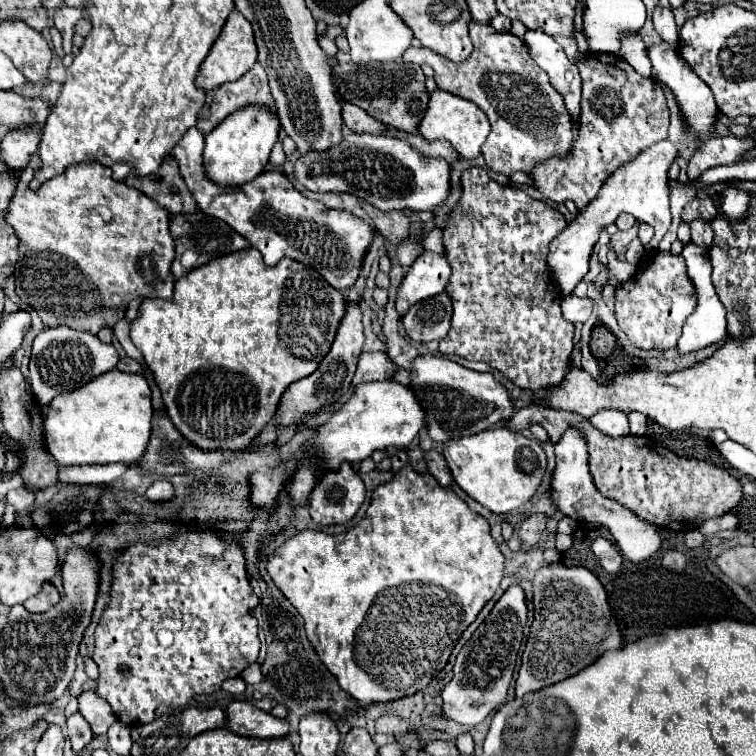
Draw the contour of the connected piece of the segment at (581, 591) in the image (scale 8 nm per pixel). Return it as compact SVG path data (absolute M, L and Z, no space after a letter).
M545 565L533 579L533 623L519 669L517 697L559 683L589 667L603 651L623 645L621 631L611 615L607 593L599 579L585 567Z

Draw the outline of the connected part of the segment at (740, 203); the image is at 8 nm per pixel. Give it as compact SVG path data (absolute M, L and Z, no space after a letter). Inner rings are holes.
M725 189L721 197L721 209L729 217L731 223L737 223L747 215L749 207L749 193L739 191L739 189Z

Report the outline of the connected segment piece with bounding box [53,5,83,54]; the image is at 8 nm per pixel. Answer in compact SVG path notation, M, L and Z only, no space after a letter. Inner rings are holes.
M61 5L57 11L55 11L55 27L61 31L63 35L62 48L65 54L71 54L73 48L73 27L75 23L83 17L83 11L79 7L67 7L67 5Z

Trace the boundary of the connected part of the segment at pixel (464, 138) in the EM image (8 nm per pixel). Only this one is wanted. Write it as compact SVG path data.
M435 89L429 97L427 111L419 123L419 135L425 137L427 141L437 141L437 139L449 141L451 147L455 149L457 157L469 161L469 159L479 157L481 145L485 143L485 139L489 135L489 121L487 121L487 115L475 103L469 103L447 91Z

